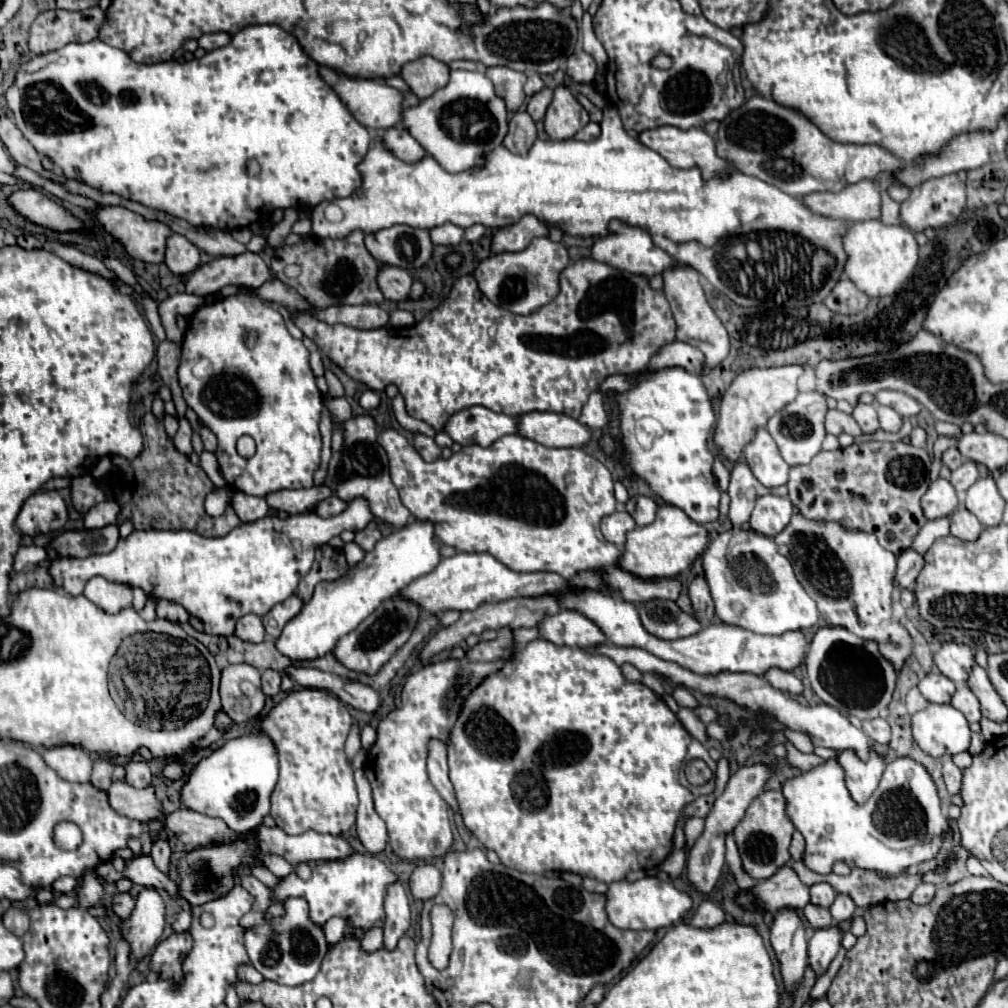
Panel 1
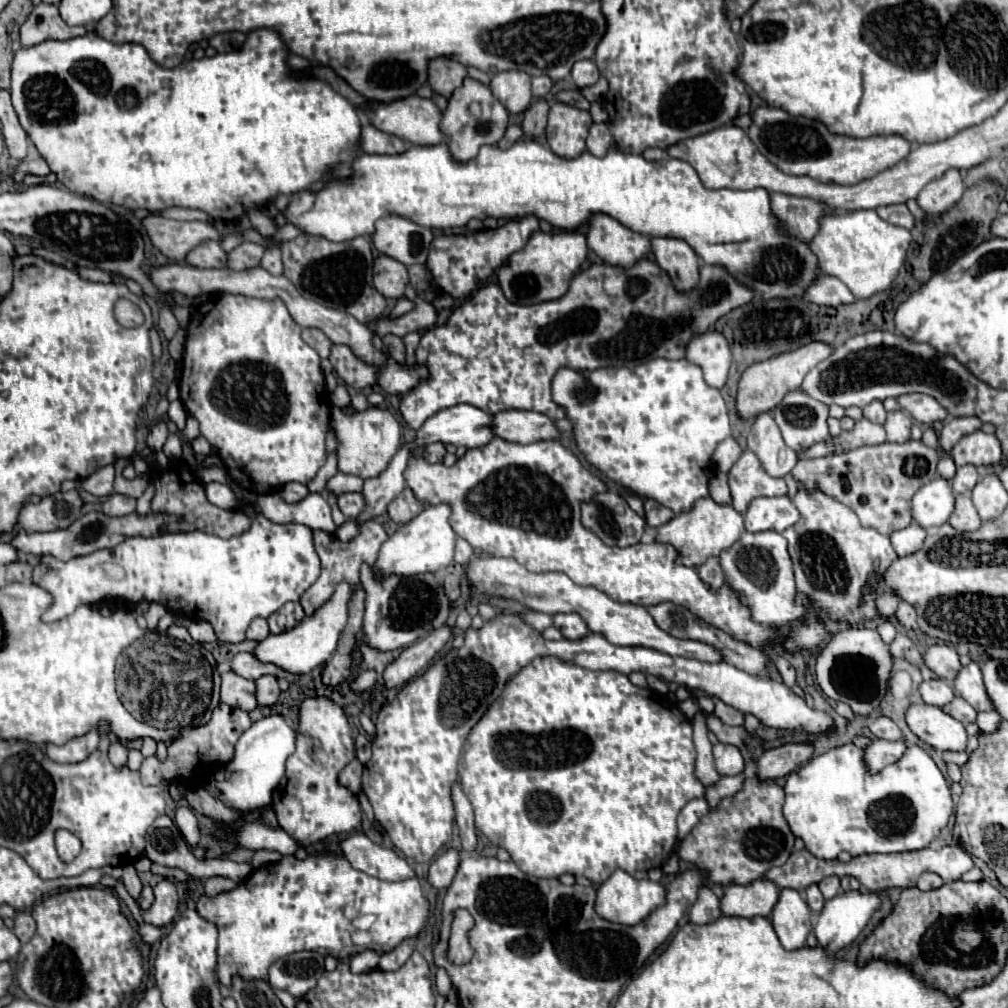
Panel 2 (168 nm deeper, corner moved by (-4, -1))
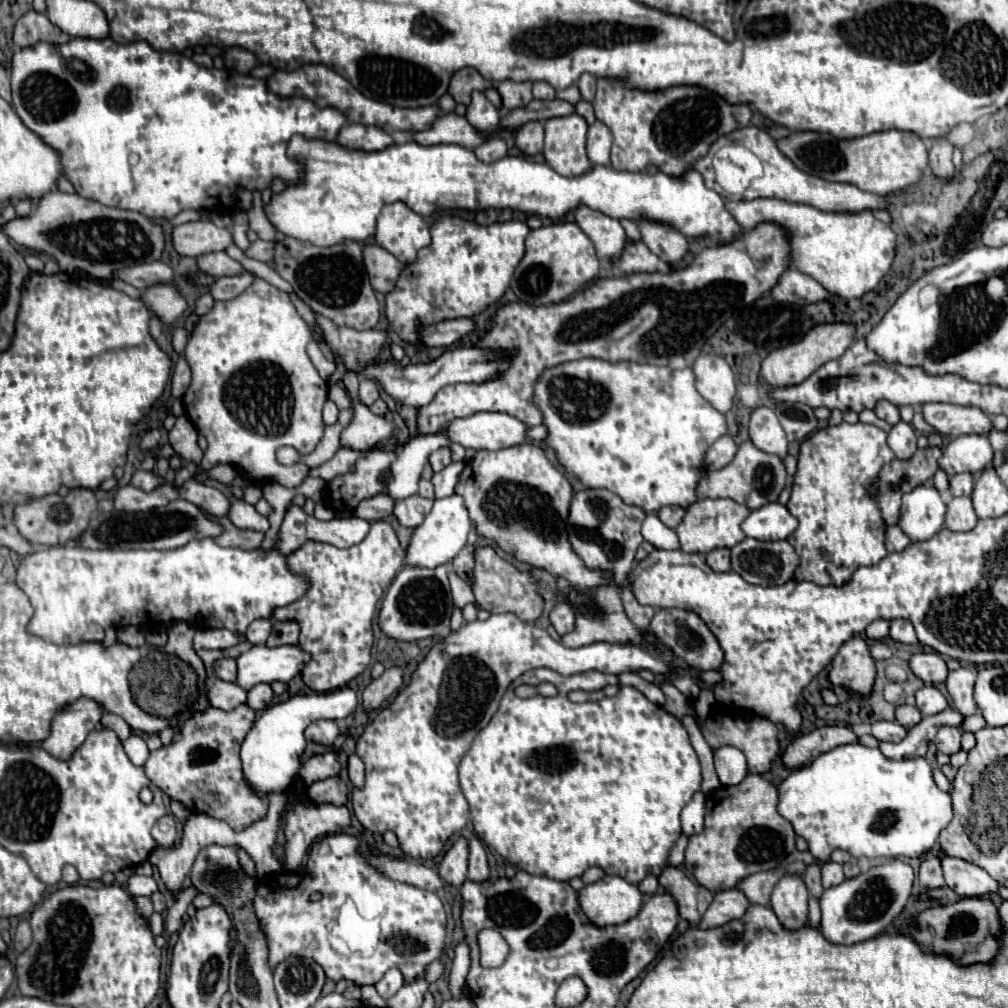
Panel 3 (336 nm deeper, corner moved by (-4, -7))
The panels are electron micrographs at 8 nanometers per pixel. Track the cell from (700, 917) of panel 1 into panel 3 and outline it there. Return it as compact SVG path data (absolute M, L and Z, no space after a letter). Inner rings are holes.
M666 866L662 874L658 876L660 884L664 886L666 892L670 892L678 900L678 910L680 916L690 922L690 926L698 926L706 908L712 904L714 896L700 884L692 882L684 870L676 866Z

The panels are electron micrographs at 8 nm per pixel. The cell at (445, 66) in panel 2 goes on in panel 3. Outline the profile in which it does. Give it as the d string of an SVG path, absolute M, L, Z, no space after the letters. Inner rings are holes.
M462 68L462 70L454 72L454 76L450 78L448 94L450 94L458 104L468 104L472 90L484 92L484 90L490 88L490 86L492 86L492 82L484 80L474 68Z

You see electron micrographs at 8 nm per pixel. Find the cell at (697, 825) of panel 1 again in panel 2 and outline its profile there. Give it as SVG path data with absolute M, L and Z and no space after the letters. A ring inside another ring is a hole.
M746 778L742 790L710 810L680 842L678 856L706 874L708 884L746 884L762 878L774 866L782 866L792 852L794 834L782 816L784 790L774 780Z

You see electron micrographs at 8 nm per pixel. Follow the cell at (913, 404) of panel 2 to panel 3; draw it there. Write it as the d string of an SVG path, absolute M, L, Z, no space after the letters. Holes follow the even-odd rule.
M922 404L924 420L934 426L940 434L962 436L962 434L988 434L992 430L992 420L982 410L972 406L954 404Z

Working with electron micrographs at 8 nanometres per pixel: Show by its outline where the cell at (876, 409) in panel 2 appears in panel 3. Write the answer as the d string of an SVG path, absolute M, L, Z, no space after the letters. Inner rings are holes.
M886 400L878 402L878 404L876 404L876 408L874 408L874 412L876 412L876 416L878 416L880 420L888 422L890 426L894 426L896 422L900 422L900 412L898 412L898 406L894 406L894 404L886 402Z

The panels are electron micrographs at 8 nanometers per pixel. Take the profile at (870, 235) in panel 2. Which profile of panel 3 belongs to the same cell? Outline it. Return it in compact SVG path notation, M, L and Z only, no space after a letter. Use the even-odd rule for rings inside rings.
M738 200L726 202L726 210L734 220L750 230L760 222L778 222L790 234L792 260L802 274L818 280L828 292L842 296L846 300L860 298L866 292L874 290L880 280L888 274L894 254L896 254L896 236L894 230L880 222L872 212L860 214L828 214L820 212L814 206L790 204L784 200Z

